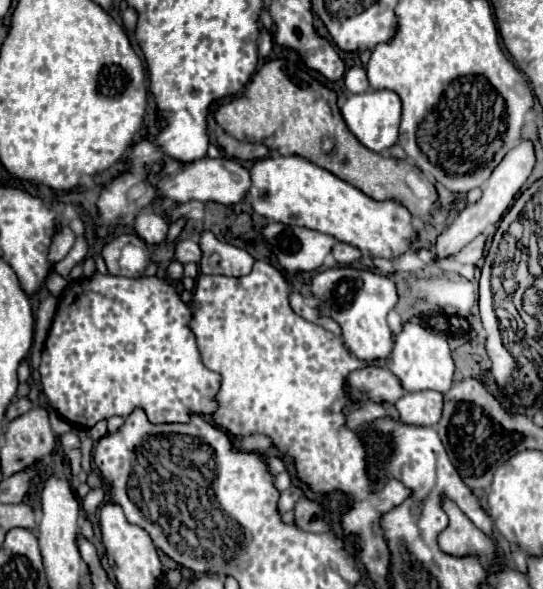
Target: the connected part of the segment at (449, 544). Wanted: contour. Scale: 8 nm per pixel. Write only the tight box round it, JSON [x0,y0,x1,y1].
[438,501,494,563]

